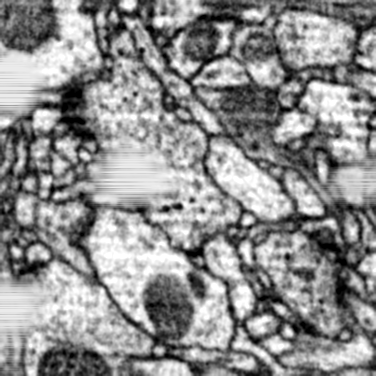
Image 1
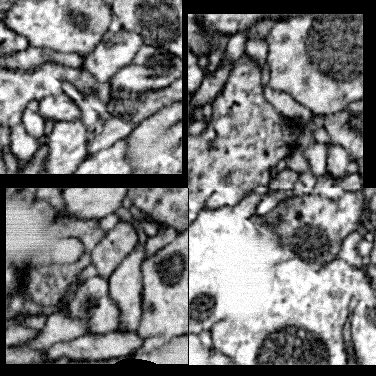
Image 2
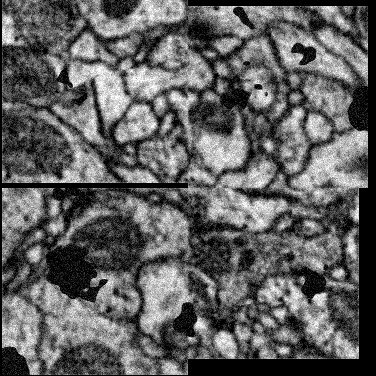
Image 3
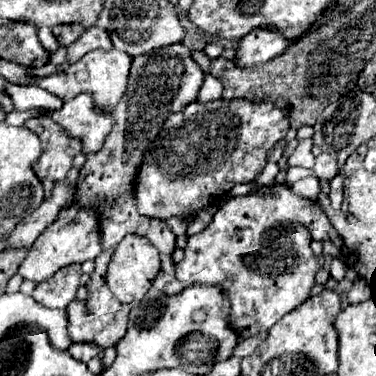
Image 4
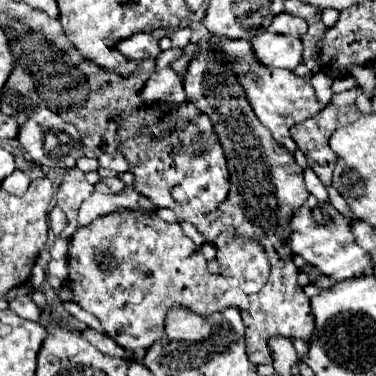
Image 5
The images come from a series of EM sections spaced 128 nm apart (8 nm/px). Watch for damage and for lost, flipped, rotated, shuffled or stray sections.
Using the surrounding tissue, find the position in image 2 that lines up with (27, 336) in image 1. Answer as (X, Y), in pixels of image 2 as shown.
(339, 317)

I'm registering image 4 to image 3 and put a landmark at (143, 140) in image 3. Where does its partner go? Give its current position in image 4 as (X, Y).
(70, 145)

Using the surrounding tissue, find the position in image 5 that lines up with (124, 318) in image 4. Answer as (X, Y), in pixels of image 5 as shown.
(248, 328)

